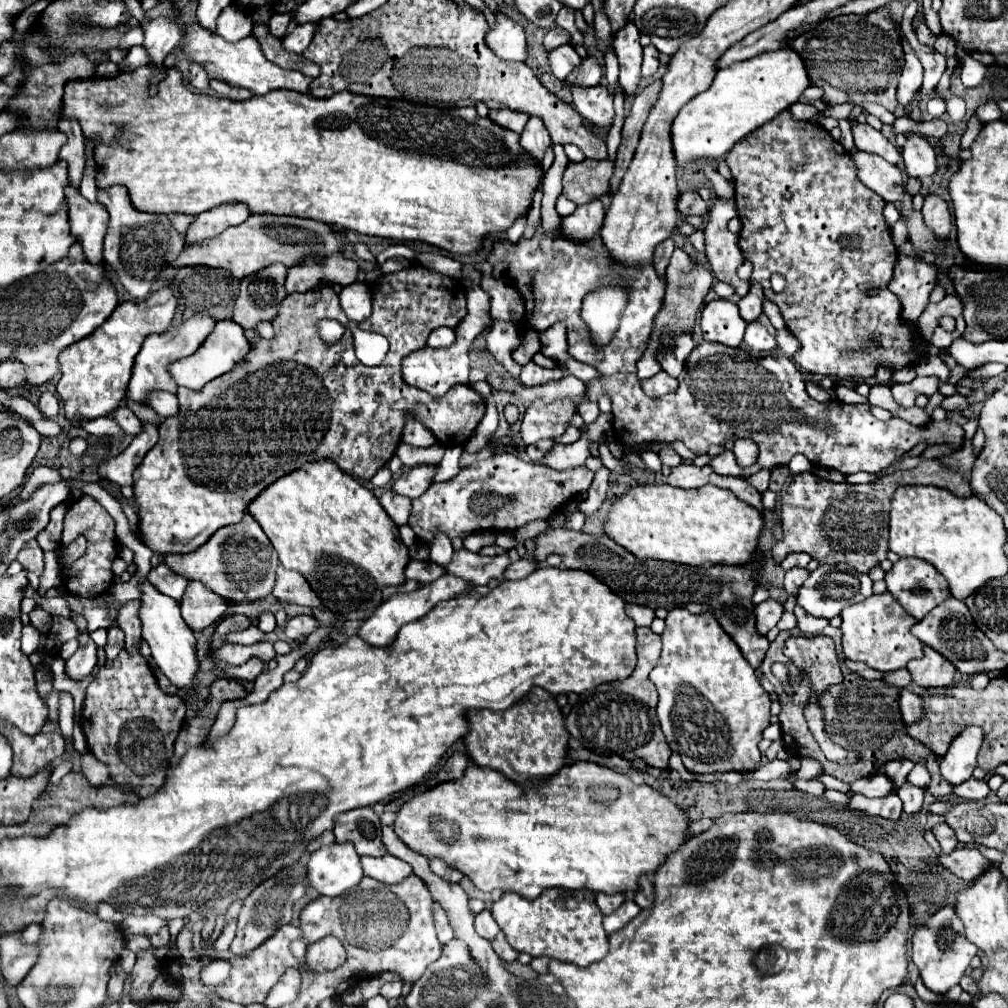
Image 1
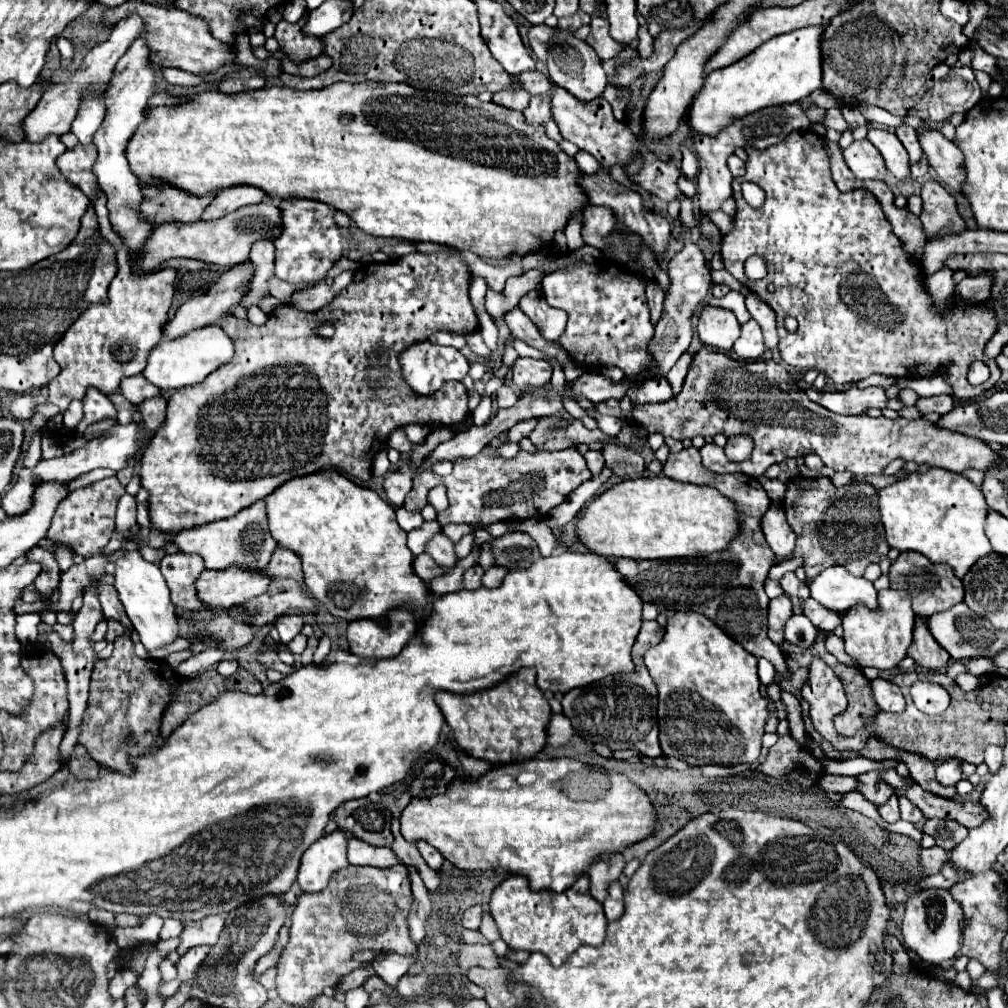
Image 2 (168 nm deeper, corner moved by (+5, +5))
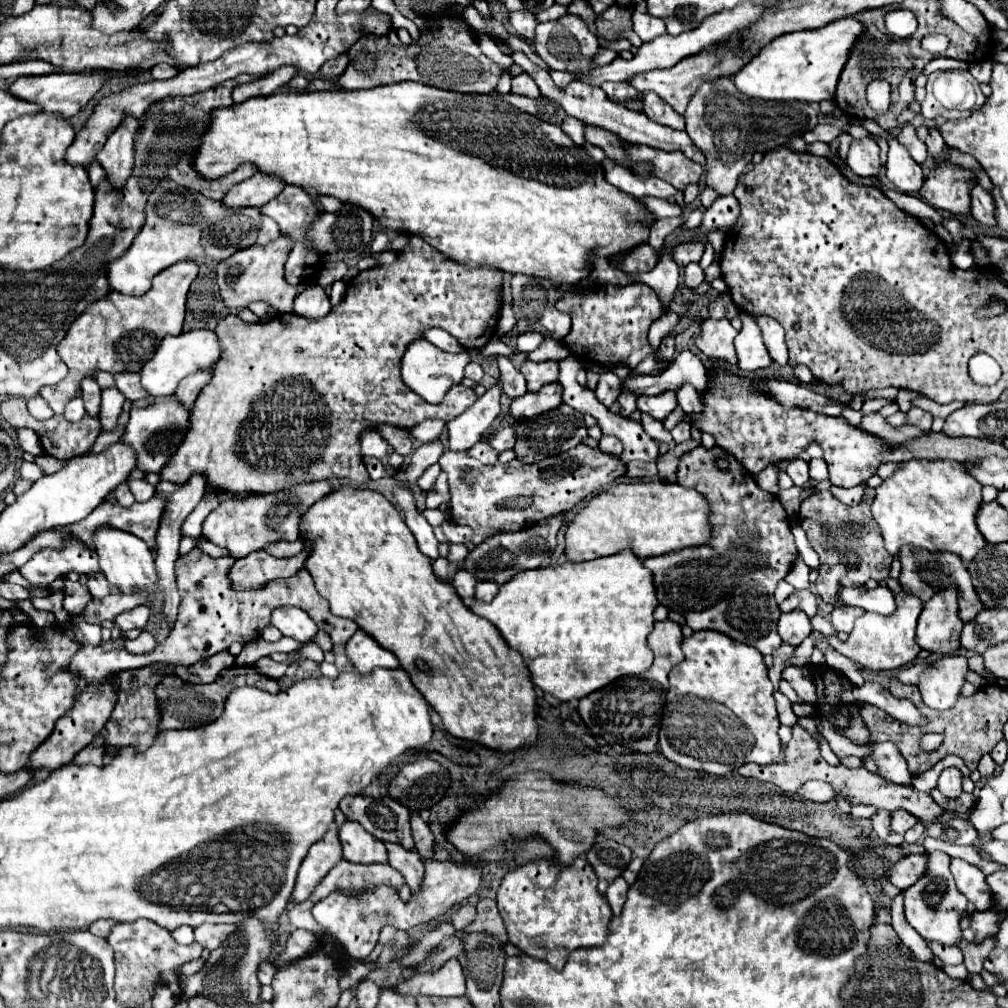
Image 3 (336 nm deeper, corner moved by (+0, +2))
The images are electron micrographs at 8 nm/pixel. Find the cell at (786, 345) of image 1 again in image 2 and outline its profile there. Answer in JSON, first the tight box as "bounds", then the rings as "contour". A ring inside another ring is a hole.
{"bounds":[746,294,778,350],"contour":[[[748,294],[746,296],[746,308],[748,308],[750,316],[760,324],[766,348],[774,350],[778,346],[776,314],[774,314],[774,310],[770,310],[770,306],[766,306],[766,302],[762,302],[756,294]]]}

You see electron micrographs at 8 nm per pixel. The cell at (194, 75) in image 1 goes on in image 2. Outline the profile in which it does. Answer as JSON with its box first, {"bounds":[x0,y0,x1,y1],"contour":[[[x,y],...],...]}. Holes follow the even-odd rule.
{"bounds":[160,68,202,86],"contour":[[[162,68],[160,72],[162,72],[162,76],[164,76],[170,84],[180,84],[180,86],[196,86],[196,84],[200,84],[200,82],[202,82],[198,76],[188,74],[188,72],[182,72],[182,70],[178,70],[178,68]]]}

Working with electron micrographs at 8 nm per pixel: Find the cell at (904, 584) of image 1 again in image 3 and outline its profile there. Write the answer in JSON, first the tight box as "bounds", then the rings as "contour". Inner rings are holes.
{"bounds":[899,547,983,621],"contour":[[[907,547],[907,549],[899,551],[899,561],[901,561],[899,585],[901,585],[901,589],[905,593],[911,593],[911,595],[919,597],[923,603],[927,603],[933,597],[933,585],[955,583],[957,591],[959,591],[957,605],[959,605],[961,621],[971,621],[975,617],[975,613],[979,613],[983,609],[983,605],[979,605],[979,597],[975,597],[975,589],[971,585],[971,577],[967,573],[967,567],[953,553],[927,553],[925,549],[911,549],[911,547]]]}

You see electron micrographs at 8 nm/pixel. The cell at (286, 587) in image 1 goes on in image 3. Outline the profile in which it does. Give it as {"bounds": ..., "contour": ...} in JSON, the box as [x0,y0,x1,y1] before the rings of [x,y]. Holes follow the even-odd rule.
{"bounds":[265,541,303,559],"contour":[[[279,541],[279,545],[269,545],[265,549],[269,555],[273,557],[279,557],[279,559],[289,559],[289,557],[295,557],[303,551],[303,543],[301,541],[293,541],[293,543],[287,543],[287,541]]]}

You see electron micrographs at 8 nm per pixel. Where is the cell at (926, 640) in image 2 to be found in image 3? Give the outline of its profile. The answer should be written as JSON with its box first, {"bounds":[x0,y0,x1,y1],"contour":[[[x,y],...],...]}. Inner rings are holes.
{"bounds":[917,585,963,655],"contour":[[[949,585],[925,603],[917,623],[917,645],[935,655],[951,655],[959,649],[957,635],[963,621],[957,617],[957,589]]]}

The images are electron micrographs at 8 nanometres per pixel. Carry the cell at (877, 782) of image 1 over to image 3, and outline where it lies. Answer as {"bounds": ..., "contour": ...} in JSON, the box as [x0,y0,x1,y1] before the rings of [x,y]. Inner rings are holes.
{"bounds":[797,781,835,801],"contour":[[[807,781],[797,791],[797,795],[803,799],[811,799],[811,801],[831,801],[831,799],[835,799],[835,789],[823,781]]]}

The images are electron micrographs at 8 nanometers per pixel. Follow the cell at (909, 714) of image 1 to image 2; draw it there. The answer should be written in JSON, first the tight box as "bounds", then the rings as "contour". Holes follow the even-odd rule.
{"bounds":[870,678,906,712],"contour":[[[874,678],[874,680],[870,680],[870,686],[872,686],[872,696],[874,696],[880,710],[902,712],[906,708],[900,688],[894,686],[892,682],[888,682],[884,678]]]}

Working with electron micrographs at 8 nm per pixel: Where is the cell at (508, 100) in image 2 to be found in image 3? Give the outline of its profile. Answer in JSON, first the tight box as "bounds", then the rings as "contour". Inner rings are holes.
{"bounds":[511,73,541,101],"contour":[[[521,73],[521,75],[513,77],[513,81],[511,81],[511,93],[527,97],[527,99],[533,99],[533,101],[541,97],[539,87],[535,85],[535,81],[527,73]]]}

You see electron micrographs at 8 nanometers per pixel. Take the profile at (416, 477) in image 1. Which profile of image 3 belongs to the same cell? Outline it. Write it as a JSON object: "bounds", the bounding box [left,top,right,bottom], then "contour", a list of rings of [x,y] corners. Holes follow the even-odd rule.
{"bounds":[509,383,561,421],"contour":[[[551,383],[545,385],[539,393],[525,393],[523,397],[515,399],[509,407],[509,413],[515,421],[523,421],[547,413],[551,409],[557,409],[559,405],[561,405],[561,385]]]}

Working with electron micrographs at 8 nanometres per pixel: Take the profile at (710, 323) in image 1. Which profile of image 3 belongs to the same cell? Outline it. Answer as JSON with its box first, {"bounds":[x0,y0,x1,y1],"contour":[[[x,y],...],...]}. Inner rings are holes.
{"bounds":[695,319,737,365],"contour":[[[705,319],[701,325],[701,333],[695,339],[695,345],[711,359],[737,365],[737,353],[733,347],[735,335],[737,331],[727,319]]]}

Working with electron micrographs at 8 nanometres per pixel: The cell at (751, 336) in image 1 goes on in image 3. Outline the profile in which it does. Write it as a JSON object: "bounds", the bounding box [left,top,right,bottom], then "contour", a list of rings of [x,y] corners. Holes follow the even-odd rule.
{"bounds":[735,313,771,371],"contour":[[[741,313],[741,331],[735,337],[735,349],[737,349],[737,357],[739,357],[739,369],[741,371],[755,371],[755,369],[763,369],[769,367],[771,357],[763,345],[761,339],[761,329],[755,321],[753,315],[749,313]]]}

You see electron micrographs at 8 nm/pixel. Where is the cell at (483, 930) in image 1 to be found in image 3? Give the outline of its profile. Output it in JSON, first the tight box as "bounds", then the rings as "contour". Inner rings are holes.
{"bounds":[451,903,477,931],"contour":[[[467,903],[467,905],[463,905],[463,907],[451,917],[451,923],[453,923],[453,927],[455,927],[457,931],[463,931],[463,929],[467,929],[467,927],[475,921],[475,915],[477,915],[475,907]]]}

